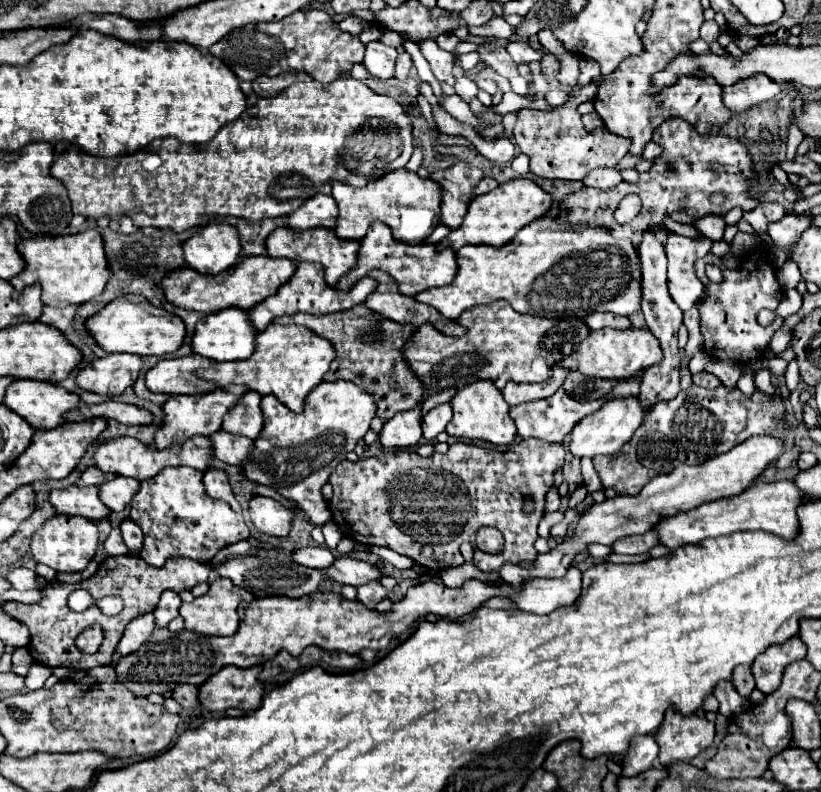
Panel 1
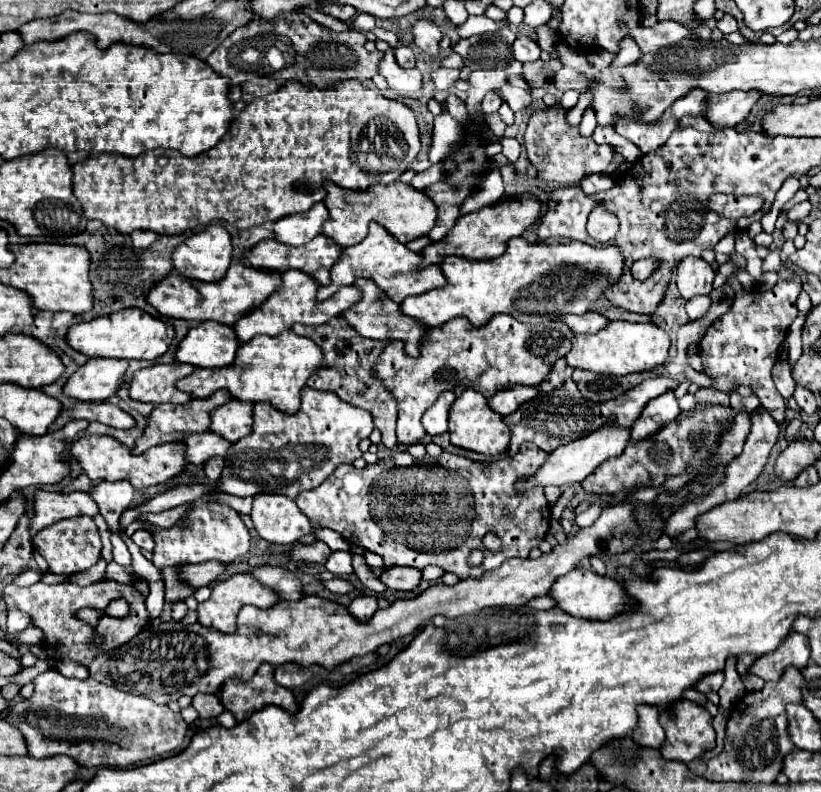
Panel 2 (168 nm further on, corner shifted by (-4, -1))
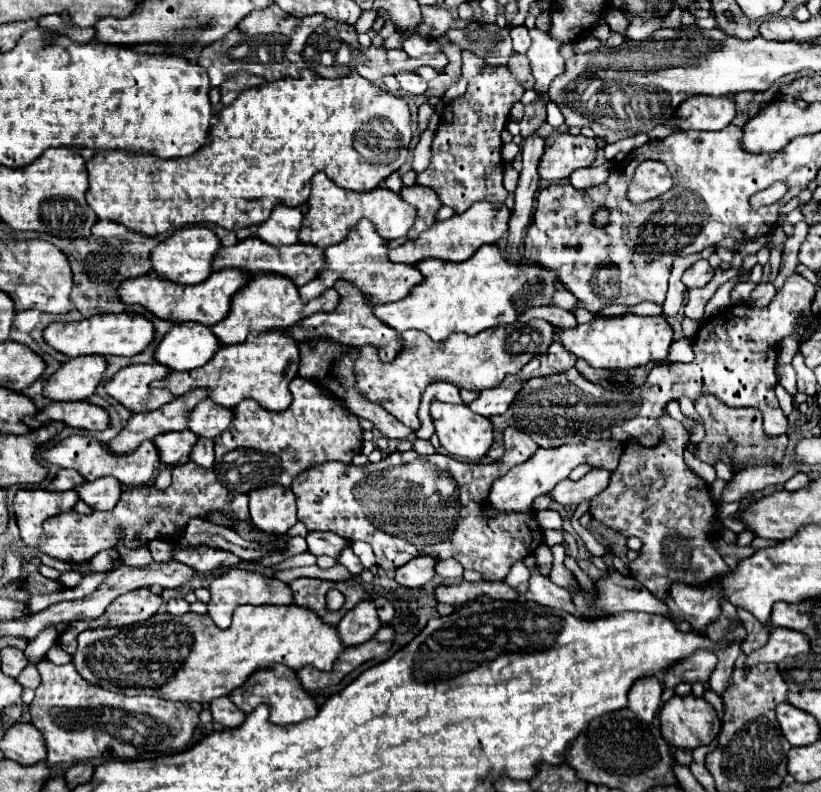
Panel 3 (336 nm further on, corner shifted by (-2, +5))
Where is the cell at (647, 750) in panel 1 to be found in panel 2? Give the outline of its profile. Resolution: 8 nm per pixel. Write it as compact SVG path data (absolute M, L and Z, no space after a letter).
M638 705L638 725L634 729L634 741L646 747L660 747L664 741L664 729L658 721L658 707Z

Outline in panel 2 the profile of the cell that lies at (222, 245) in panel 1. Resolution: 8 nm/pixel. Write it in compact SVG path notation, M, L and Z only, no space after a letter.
M208 225L204 231L190 235L172 251L172 265L178 275L198 281L218 281L226 275L232 261L232 241L228 231L222 225Z

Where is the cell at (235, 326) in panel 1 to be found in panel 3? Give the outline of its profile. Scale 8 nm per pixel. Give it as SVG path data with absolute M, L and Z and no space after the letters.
M176 323L156 349L156 361L174 369L190 371L206 365L220 349L210 327L200 323Z

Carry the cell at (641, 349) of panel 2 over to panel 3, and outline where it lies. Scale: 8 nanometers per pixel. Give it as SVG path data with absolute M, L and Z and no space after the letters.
M640 315L598 317L574 329L562 329L558 333L558 339L570 353L584 359L592 367L630 369L630 367L640 367L648 361L666 359L668 347L672 343L672 327L662 315L660 317L640 317Z

